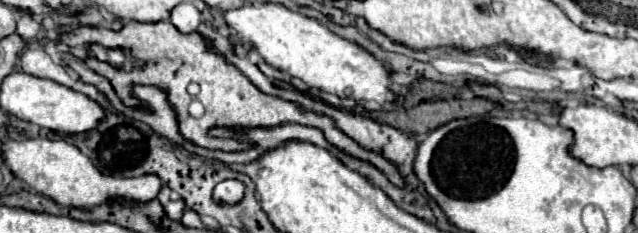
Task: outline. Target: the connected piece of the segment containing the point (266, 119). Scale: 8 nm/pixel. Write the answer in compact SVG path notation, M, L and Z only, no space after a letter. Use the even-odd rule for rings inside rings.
M128 22L120 30L94 28L94 26L58 26L56 32L58 32L58 42L62 42L70 48L74 48L74 46L86 48L86 42L98 42L100 46L126 50L126 54L130 54L130 58L134 60L134 64L130 68L116 68L116 66L110 66L108 62L98 62L96 58L90 58L90 56L84 62L86 62L86 66L90 66L98 74L106 76L112 82L118 98L130 108L146 108L132 94L132 86L150 84L150 86L166 90L168 102L176 110L180 134L196 146L202 146L202 148L208 148L208 150L226 150L226 152L234 152L234 150L240 150L240 148L252 148L252 144L248 144L248 142L212 138L208 134L208 130L212 126L228 126L228 128L264 126L264 128L268 128L268 126L278 126L278 124L284 124L284 122L294 122L294 124L318 128L320 132L324 132L326 140L332 146L336 146L338 150L342 150L342 152L346 152L346 154L350 154L350 156L354 156L362 162L370 162L372 166L382 170L390 178L392 184L404 186L404 180L400 178L396 166L392 162L388 162L380 152L370 152L370 150L360 148L352 138L348 138L344 132L340 132L328 116L314 114L314 112L302 112L292 102L286 102L282 98L268 96L268 94L260 92L236 66L224 62L222 56L212 52L206 46L206 40L198 32L182 34L170 22L152 22L152 24ZM190 82L196 82L200 86L200 92L196 96L190 96L188 90L186 90ZM192 100L202 102L202 106L206 110L202 118L192 118L188 114L188 106L190 106Z

